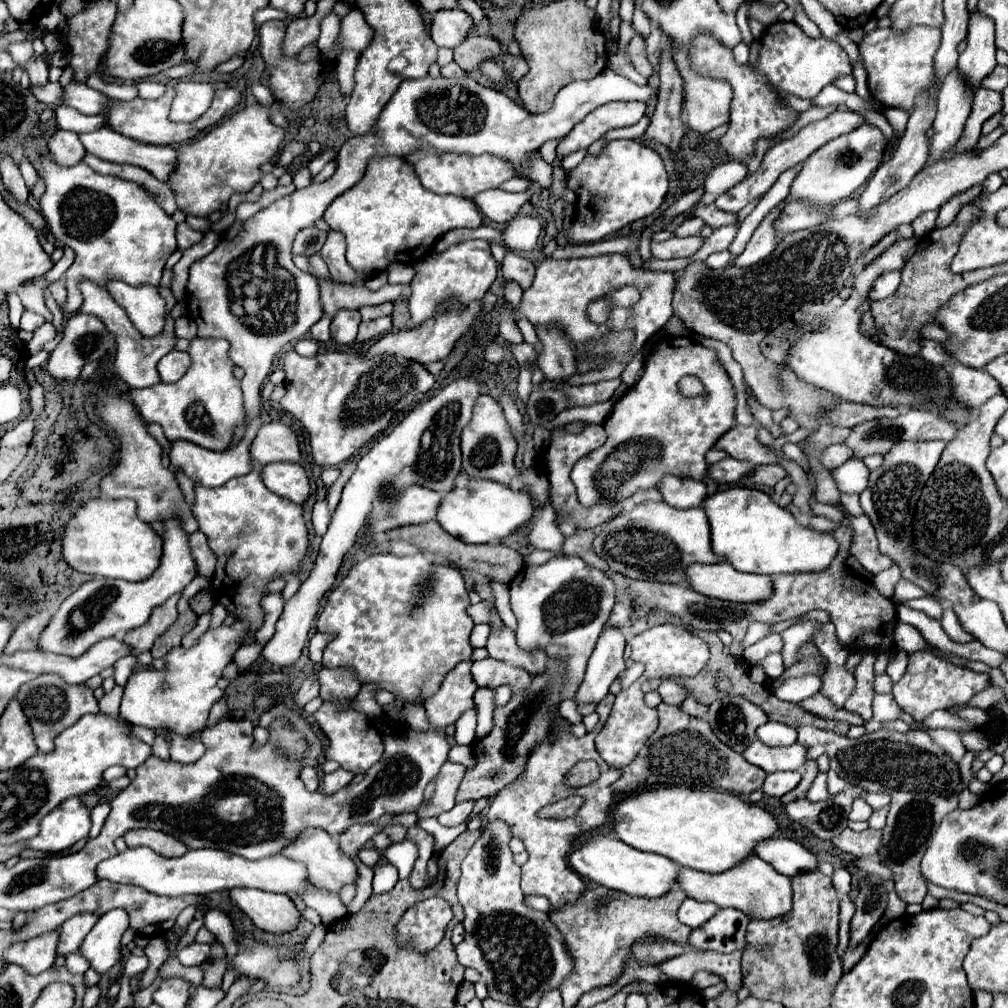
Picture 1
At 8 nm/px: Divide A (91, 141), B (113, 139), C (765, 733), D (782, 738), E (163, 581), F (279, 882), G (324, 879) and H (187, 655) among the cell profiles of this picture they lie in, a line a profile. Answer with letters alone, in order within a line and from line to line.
A B
C D
E
F
G
H

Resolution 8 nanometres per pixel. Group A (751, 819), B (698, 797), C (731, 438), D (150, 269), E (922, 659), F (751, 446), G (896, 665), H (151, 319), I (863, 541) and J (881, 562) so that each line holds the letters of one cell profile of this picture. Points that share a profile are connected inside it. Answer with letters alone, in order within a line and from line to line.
A B
C F
D
E
G
H
I J

